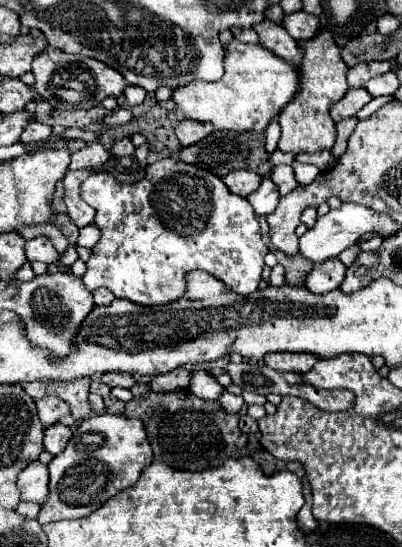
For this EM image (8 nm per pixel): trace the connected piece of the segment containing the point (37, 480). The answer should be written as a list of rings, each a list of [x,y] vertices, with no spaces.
[[[32,462],[18,476],[18,488],[24,502],[44,504],[48,498],[48,468],[42,462]]]

